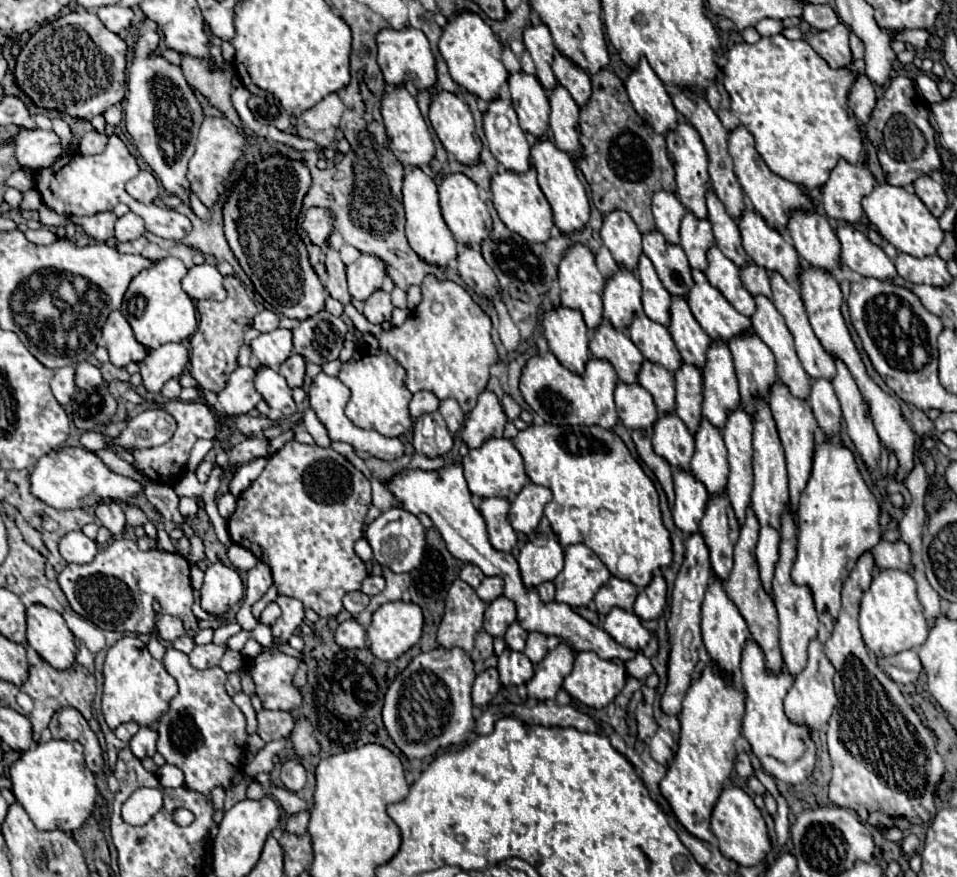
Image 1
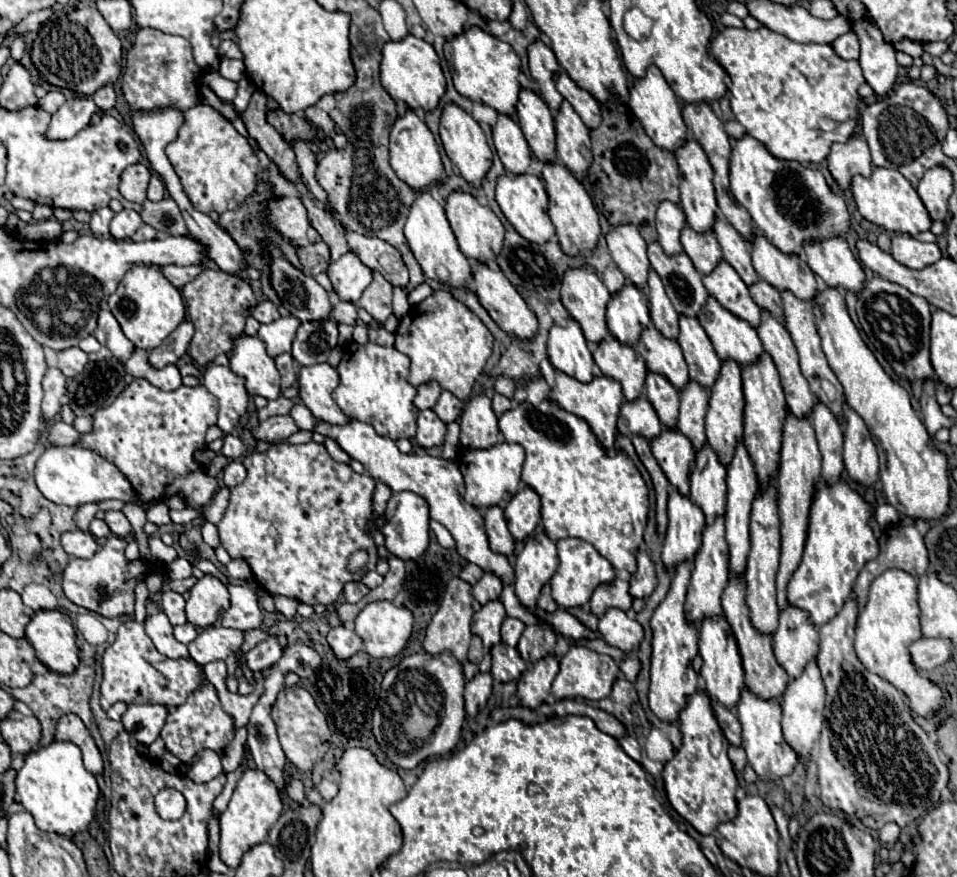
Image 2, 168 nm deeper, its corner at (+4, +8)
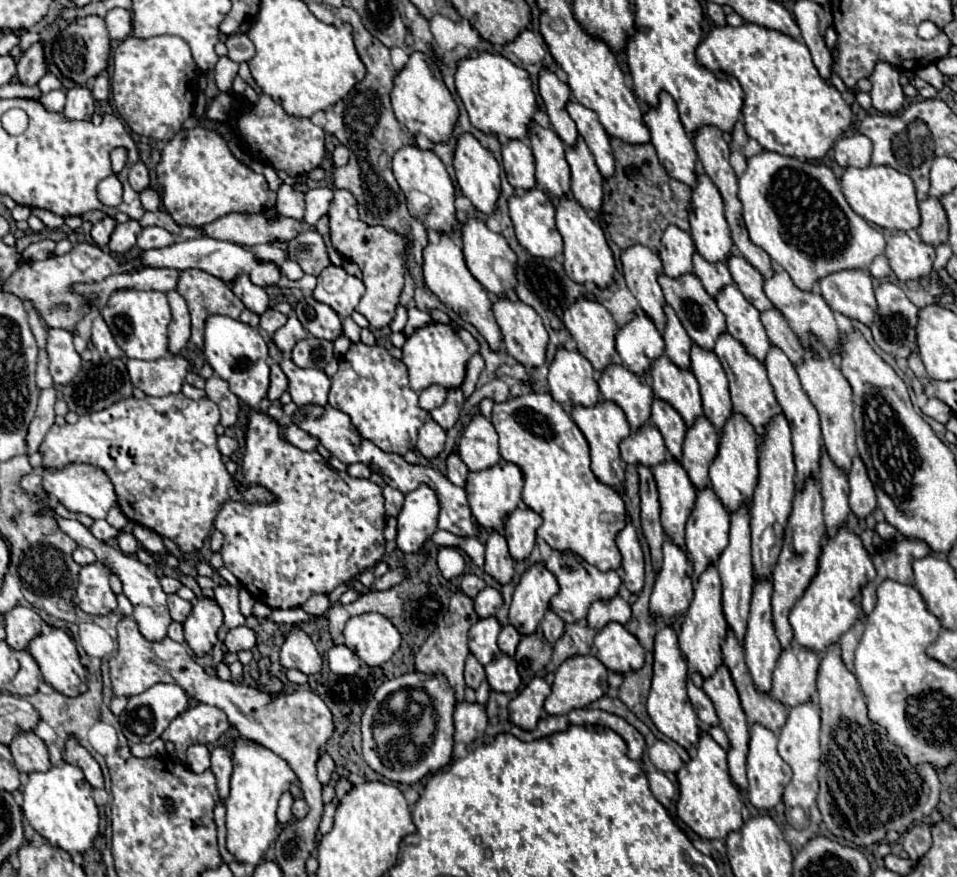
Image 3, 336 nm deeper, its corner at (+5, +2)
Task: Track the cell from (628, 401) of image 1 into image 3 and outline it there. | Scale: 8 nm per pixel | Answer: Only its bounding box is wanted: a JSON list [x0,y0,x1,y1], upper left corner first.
[620,423,668,467]

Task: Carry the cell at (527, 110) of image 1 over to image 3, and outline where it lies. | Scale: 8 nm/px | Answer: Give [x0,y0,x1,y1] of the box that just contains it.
[530,125,570,197]

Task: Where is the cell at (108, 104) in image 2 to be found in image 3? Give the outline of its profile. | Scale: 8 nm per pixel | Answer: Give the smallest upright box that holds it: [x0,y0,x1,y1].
[90,73,110,101]

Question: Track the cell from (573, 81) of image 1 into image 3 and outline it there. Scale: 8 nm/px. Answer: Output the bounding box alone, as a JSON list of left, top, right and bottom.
[568,101,614,179]

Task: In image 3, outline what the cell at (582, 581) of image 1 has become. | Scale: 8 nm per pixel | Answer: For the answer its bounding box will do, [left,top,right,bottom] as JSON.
[546,551,622,623]

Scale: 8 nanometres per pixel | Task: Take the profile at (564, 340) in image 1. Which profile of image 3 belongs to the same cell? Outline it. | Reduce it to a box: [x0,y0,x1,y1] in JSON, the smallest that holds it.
[548,349,600,411]

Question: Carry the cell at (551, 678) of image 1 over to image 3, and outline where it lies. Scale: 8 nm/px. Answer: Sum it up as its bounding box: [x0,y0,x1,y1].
[510,677,550,731]

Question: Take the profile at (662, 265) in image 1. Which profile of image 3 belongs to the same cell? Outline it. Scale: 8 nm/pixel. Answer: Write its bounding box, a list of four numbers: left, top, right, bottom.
[660,275,726,351]

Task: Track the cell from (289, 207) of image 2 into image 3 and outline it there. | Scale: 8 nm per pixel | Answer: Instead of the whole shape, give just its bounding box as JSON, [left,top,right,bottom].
[202,213,304,247]

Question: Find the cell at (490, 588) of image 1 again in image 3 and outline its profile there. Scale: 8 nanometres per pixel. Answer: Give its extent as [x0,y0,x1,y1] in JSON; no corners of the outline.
[474,587,502,619]

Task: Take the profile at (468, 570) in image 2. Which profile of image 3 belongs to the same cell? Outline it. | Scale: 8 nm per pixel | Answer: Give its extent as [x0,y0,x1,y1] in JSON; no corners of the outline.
[460,575,486,599]

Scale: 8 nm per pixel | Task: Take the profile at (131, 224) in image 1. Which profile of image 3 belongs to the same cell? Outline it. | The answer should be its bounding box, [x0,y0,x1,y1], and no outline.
[108,219,142,255]

